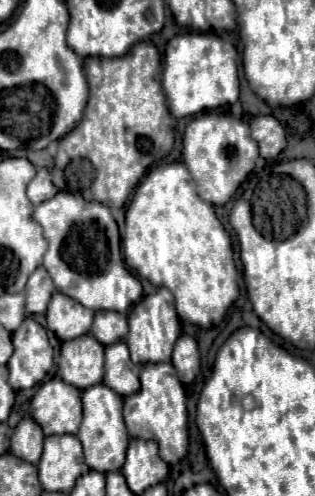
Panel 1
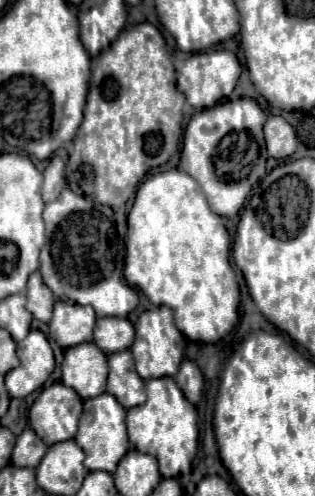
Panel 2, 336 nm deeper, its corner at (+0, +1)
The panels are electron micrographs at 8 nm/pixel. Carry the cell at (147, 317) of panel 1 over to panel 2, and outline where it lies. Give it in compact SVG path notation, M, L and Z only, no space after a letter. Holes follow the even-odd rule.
M166 305L148 309L140 313L136 321L136 339L130 347L136 363L136 371L142 379L152 379L152 377L174 377L178 373L180 361L184 357L184 347L186 347L186 337L176 329L172 309Z

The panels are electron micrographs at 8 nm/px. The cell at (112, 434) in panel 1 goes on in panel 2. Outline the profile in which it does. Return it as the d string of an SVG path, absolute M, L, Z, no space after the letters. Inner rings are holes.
M102 393L98 397L84 401L84 413L80 417L76 443L86 453L86 459L84 459L86 469L114 473L118 461L128 451L128 433L126 433L126 421L124 419L126 419L126 409L110 393Z

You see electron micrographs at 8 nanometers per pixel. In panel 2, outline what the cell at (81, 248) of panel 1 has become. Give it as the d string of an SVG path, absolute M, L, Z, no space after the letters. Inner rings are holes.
M64 189L60 197L52 203L46 203L44 209L46 223L46 245L40 253L40 275L44 283L52 289L58 299L74 301L80 305L90 305L96 311L96 317L128 317L130 311L138 305L138 293L126 285L122 277L124 269L124 241L116 233L114 213L108 205L98 205L82 195L76 195L70 189Z

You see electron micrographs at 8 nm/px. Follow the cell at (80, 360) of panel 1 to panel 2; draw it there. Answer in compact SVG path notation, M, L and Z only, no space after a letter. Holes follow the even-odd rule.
M82 343L66 349L62 363L62 383L72 387L82 399L106 391L108 365L106 355L94 343Z

